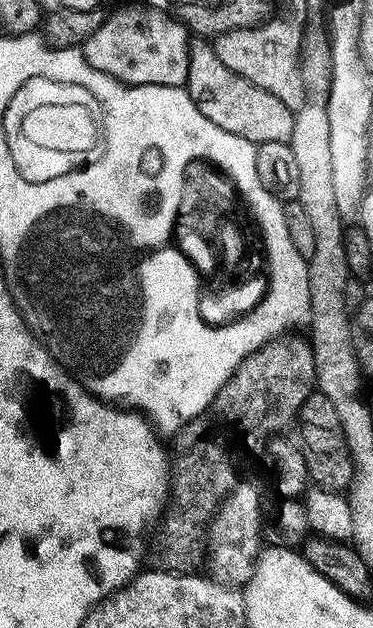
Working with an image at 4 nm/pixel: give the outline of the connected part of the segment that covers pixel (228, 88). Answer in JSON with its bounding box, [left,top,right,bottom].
[185,40,293,144]

